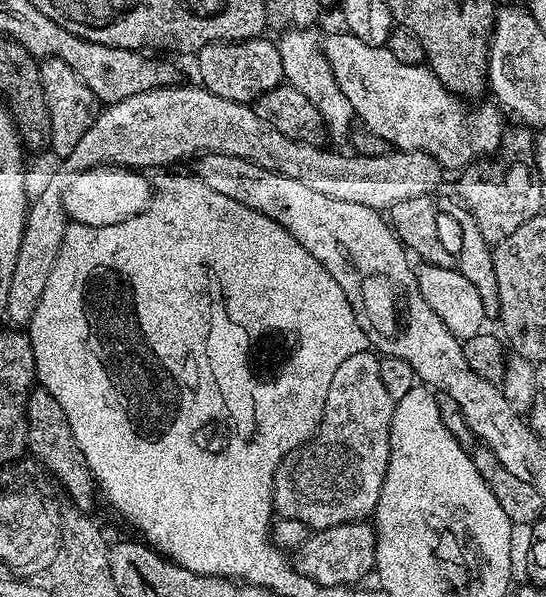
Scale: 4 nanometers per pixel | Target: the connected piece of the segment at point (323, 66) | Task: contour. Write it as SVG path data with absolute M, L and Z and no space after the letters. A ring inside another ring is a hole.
M296 27L284 30L284 35L277 39L283 66L283 78L293 89L303 93L314 108L321 113L324 132L335 139L346 140L357 116L353 105L349 105L349 97L341 93L341 85L337 85L337 77L333 77L333 69L323 52L321 35L318 30Z

